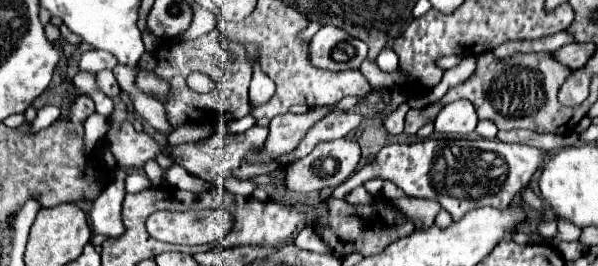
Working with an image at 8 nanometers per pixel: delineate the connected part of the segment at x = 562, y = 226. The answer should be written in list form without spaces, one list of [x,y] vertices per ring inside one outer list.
[[[558,220],[558,234],[556,234],[556,238],[552,238],[550,242],[556,246],[558,242],[572,242],[572,240],[578,240],[578,236],[582,234],[582,228],[578,228],[578,226],[574,226],[574,224],[570,224],[568,220]]]

